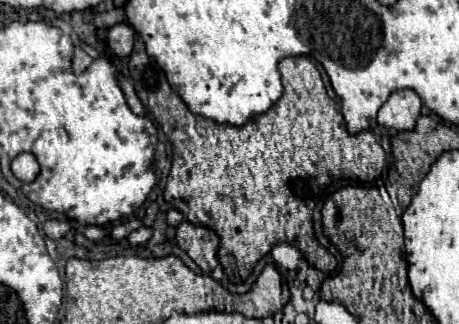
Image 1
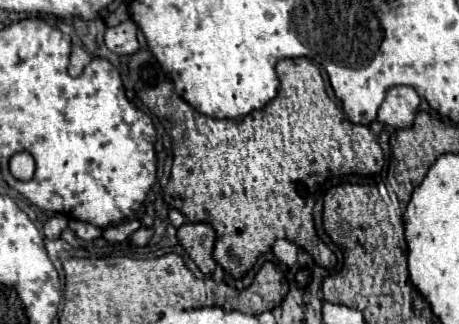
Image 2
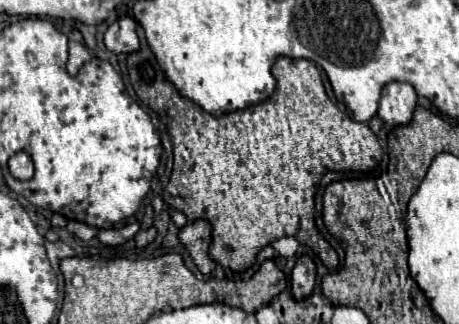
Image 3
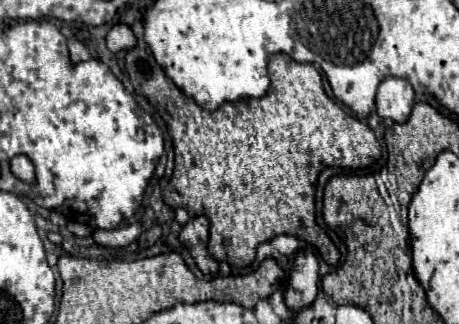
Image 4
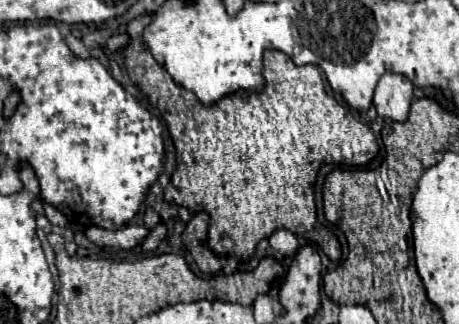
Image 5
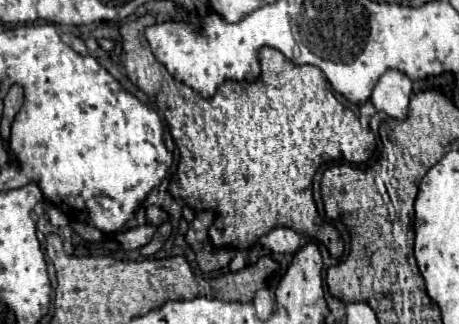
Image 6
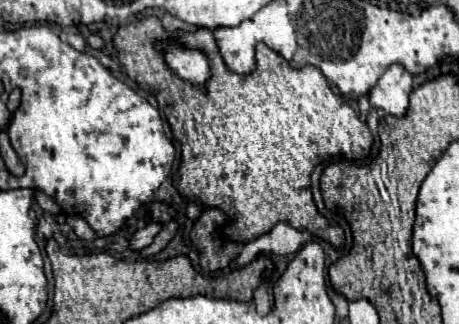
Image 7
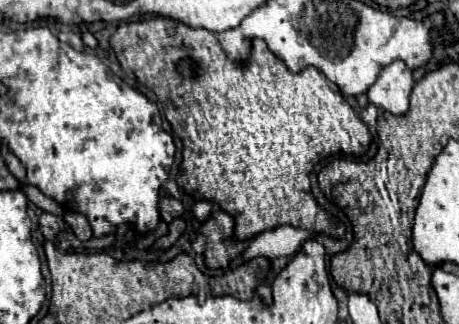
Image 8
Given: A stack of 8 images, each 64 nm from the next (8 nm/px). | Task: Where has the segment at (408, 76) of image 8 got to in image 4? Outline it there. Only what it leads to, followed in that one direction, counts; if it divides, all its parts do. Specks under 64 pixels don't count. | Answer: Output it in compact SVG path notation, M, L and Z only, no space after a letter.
M384 78L378 96L376 112L380 118L390 118L394 122L408 120L414 106L414 88L404 78Z

